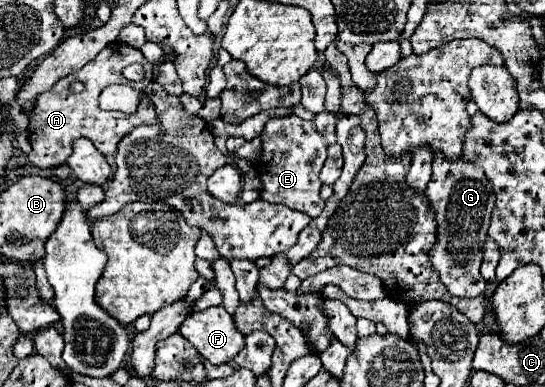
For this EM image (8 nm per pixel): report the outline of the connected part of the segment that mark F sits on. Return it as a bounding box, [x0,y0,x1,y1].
[180,306,244,364]

